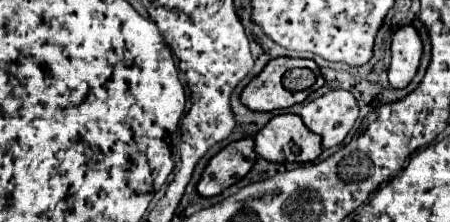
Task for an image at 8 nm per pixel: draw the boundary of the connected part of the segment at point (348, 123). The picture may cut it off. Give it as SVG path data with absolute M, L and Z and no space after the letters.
M329 91L305 103L299 111L305 127L323 139L323 149L339 145L351 131L357 115L359 107L349 91Z

